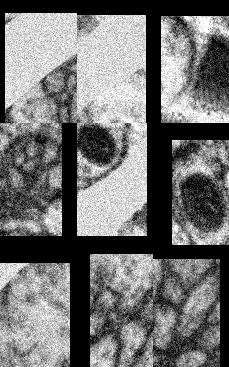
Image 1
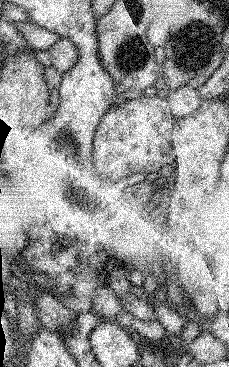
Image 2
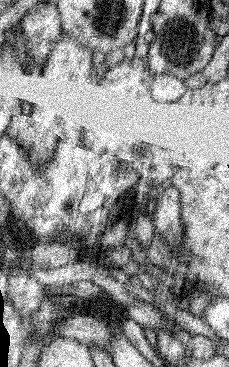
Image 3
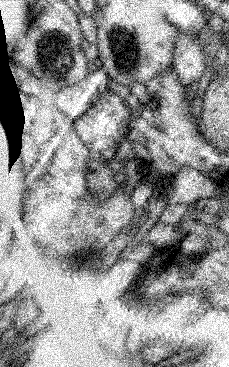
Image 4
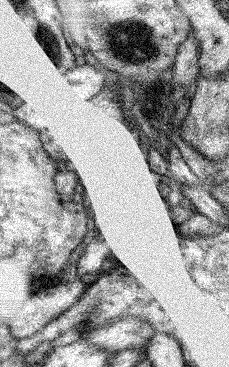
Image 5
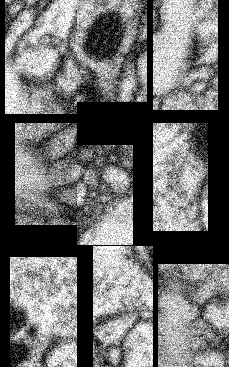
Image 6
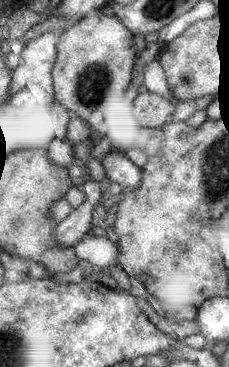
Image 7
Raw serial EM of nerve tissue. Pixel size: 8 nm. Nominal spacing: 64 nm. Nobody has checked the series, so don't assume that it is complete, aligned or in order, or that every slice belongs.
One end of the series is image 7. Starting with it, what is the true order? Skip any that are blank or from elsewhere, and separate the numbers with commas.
7, 6, 5, 4, 3, 2, 1

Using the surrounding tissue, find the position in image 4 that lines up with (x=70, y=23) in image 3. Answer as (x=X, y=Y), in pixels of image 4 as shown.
(x=160, y=47)

